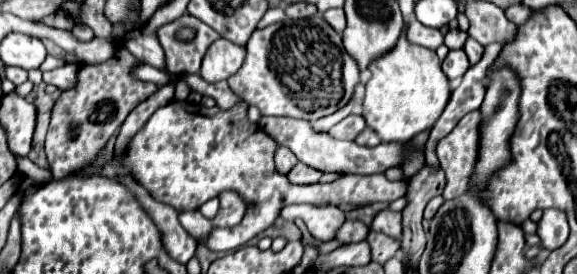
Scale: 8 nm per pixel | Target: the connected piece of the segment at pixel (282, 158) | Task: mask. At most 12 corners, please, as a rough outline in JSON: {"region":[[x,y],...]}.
{"region":[[287,147],[275,151],[275,167],[281,175],[287,175],[297,157]]}

